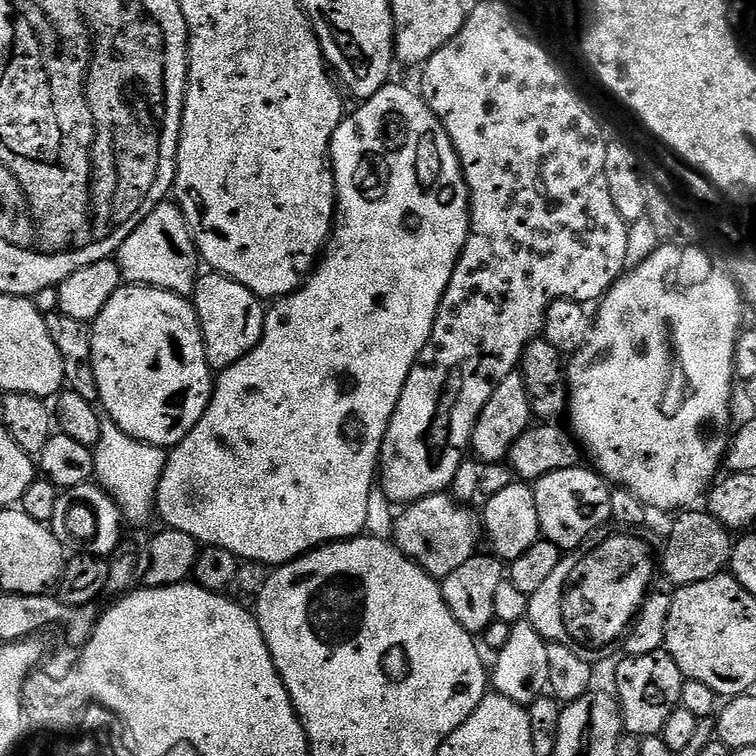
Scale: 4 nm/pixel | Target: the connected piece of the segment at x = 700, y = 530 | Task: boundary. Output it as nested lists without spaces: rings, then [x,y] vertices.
[[[684,510],[675,517],[668,532],[668,545],[664,548],[663,579],[672,586],[702,582],[711,576],[721,575],[729,567],[734,543],[729,529],[708,513],[707,510]]]

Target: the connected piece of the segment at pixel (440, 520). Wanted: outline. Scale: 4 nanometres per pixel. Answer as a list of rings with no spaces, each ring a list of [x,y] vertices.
[[[436,492],[433,496],[427,496],[421,500],[415,500],[413,504],[407,505],[395,517],[395,535],[394,543],[400,549],[401,554],[409,556],[426,575],[435,578],[437,581],[443,582],[450,574],[454,574],[454,570],[458,570],[458,566],[462,566],[462,562],[470,562],[470,558],[477,555],[476,548],[482,544],[482,520],[479,515],[476,516],[471,512],[467,503],[461,502],[451,494],[444,492]]]

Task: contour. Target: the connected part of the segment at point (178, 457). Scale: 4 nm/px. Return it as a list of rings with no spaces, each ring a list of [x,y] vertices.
[[[389,82],[384,85],[382,90],[378,90],[378,94],[374,94],[369,100],[363,101],[359,105],[360,109],[357,112],[349,111],[344,119],[340,121],[338,130],[332,139],[332,173],[336,176],[336,218],[332,229],[331,237],[314,269],[308,279],[296,289],[290,296],[286,296],[275,301],[276,304],[267,309],[264,317],[264,333],[258,342],[258,346],[254,346],[254,350],[250,350],[250,354],[246,354],[238,362],[234,362],[234,366],[223,369],[215,377],[214,387],[212,390],[212,401],[208,403],[206,414],[202,414],[202,418],[198,422],[198,426],[194,426],[194,430],[190,430],[190,434],[186,434],[186,438],[182,443],[177,444],[175,448],[168,452],[168,465],[162,474],[162,482],[160,489],[156,495],[156,507],[158,516],[161,516],[167,527],[174,530],[182,530],[186,534],[190,534],[190,538],[194,538],[196,543],[201,546],[210,548],[221,548],[222,550],[230,550],[230,554],[234,554],[236,559],[241,562],[253,560],[256,564],[272,564],[271,566],[279,566],[281,564],[289,564],[291,560],[296,560],[300,556],[304,556],[307,552],[312,552],[315,548],[322,548],[325,544],[334,544],[337,540],[350,540],[363,533],[367,526],[367,503],[374,489],[374,481],[378,476],[378,465],[380,462],[380,451],[382,450],[382,442],[386,430],[390,426],[390,418],[394,414],[394,410],[398,406],[398,398],[402,398],[402,386],[406,386],[406,378],[410,378],[410,370],[418,362],[418,358],[422,354],[422,350],[432,339],[432,331],[434,330],[434,322],[438,314],[438,306],[442,302],[442,298],[446,294],[446,290],[450,286],[450,278],[456,269],[458,258],[462,254],[462,250],[468,241],[468,230],[470,227],[470,205],[468,203],[468,187],[464,181],[464,171],[460,169],[460,159],[454,150],[454,146],[450,142],[450,138],[446,134],[446,130],[442,126],[442,122],[438,122],[438,118],[434,114],[434,110],[430,106],[426,106],[423,96],[412,92],[408,88],[403,88],[400,84]]]

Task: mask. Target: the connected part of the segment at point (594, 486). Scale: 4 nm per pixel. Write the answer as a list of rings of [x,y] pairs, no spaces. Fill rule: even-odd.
[[[577,466],[551,472],[535,481],[532,488],[534,502],[538,506],[541,537],[561,550],[580,547],[607,525],[604,523],[612,520],[610,498],[613,489],[599,472],[588,468]]]

